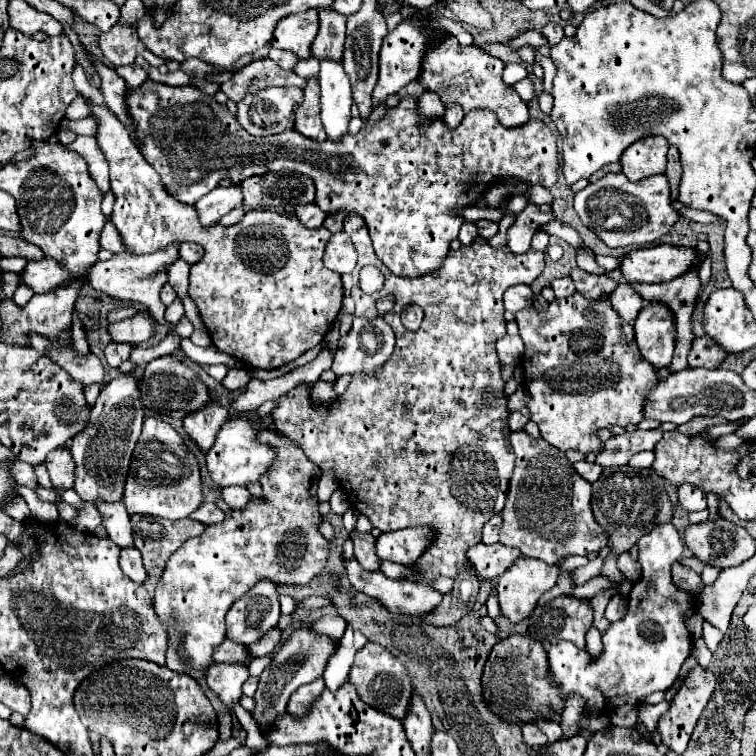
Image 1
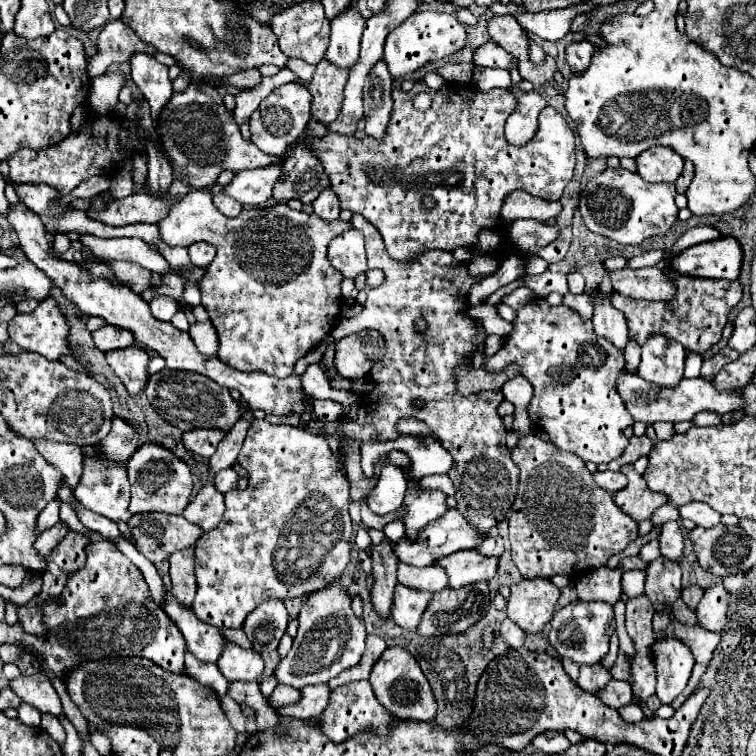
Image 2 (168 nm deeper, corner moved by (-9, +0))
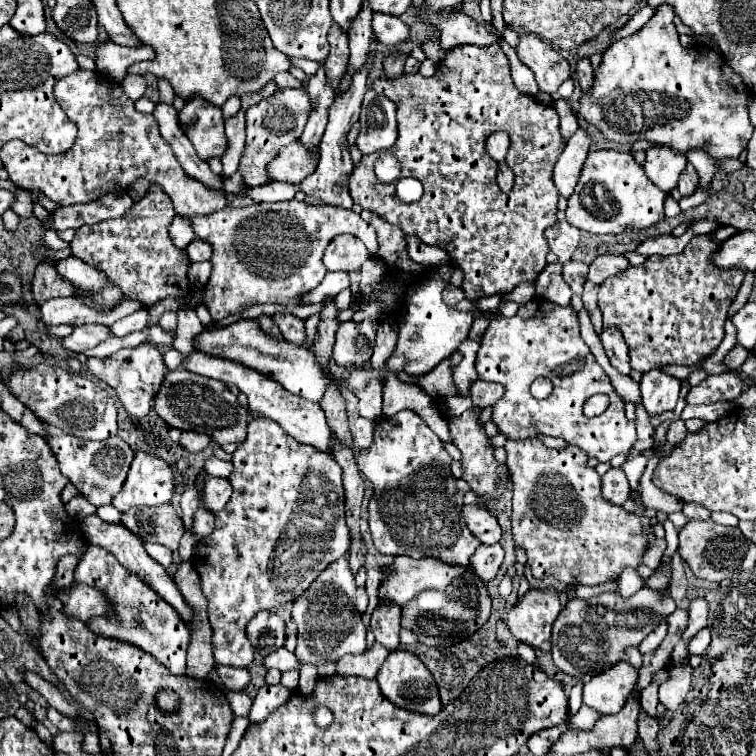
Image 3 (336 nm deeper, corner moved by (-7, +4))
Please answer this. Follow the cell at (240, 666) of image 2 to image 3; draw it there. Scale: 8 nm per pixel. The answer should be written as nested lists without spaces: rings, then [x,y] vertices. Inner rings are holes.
[[[255,418],[249,422],[247,428],[247,438],[245,442],[233,452],[233,466],[235,472],[229,476],[229,482],[233,486],[233,496],[229,500],[229,504],[225,504],[225,508],[221,512],[217,512],[215,516],[215,530],[211,536],[207,536],[205,540],[197,542],[195,546],[195,554],[193,554],[193,564],[201,576],[201,590],[209,602],[207,606],[207,614],[209,614],[209,622],[213,626],[212,651],[216,664],[221,666],[231,666],[233,668],[249,668],[255,660],[255,649],[246,637],[247,622],[253,618],[255,612],[259,610],[267,610],[267,608],[279,608],[287,602],[293,602],[297,596],[301,596],[309,584],[329,566],[333,564],[333,560],[345,556],[349,552],[349,544],[351,544],[351,536],[349,536],[349,528],[345,524],[345,494],[343,494],[343,472],[341,466],[337,464],[337,460],[333,458],[333,454],[329,452],[317,452],[317,448],[313,446],[305,446],[297,440],[293,440],[291,436],[287,436],[287,432],[275,424],[269,418]]]

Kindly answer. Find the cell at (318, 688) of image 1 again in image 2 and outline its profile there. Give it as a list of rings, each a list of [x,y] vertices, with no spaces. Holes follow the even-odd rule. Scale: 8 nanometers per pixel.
[[[279,684],[275,690],[273,690],[273,700],[277,706],[287,706],[287,704],[295,704],[301,696],[301,692],[297,688],[291,688],[291,686],[283,686]]]

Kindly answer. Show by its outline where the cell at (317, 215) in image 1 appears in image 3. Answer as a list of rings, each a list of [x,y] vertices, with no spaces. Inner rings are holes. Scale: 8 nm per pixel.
[[[373,36],[373,44],[369,46],[369,56],[367,56],[365,64],[353,74],[353,80],[349,84],[349,92],[345,92],[345,96],[335,96],[335,102],[329,106],[329,122],[327,122],[327,128],[325,128],[325,134],[323,134],[323,140],[321,140],[317,170],[313,172],[313,176],[307,176],[299,184],[301,192],[305,192],[307,196],[317,198],[323,204],[341,206],[341,208],[351,208],[353,206],[353,200],[349,198],[349,190],[347,190],[349,174],[353,170],[353,160],[351,160],[351,154],[349,154],[349,148],[347,148],[347,132],[359,120],[363,94],[367,90],[367,76],[369,76],[369,68],[373,66],[375,54],[377,54],[377,36]]]

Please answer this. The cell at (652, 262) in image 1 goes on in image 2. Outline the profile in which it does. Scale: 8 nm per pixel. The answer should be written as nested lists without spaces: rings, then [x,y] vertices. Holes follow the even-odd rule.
[[[725,236],[713,242],[691,246],[667,264],[675,272],[689,274],[689,276],[735,280],[739,278],[741,272],[743,250],[735,238]]]

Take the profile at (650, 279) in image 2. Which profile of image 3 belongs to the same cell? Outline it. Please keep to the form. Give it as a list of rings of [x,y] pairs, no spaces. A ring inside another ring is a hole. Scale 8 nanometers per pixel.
[[[605,254],[599,256],[591,266],[589,266],[589,280],[593,284],[603,284],[607,278],[625,272],[625,268],[631,268],[629,260],[619,254]]]

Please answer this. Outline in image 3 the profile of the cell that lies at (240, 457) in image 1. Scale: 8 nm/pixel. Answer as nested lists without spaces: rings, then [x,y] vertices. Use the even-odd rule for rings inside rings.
[[[209,476],[205,482],[205,506],[211,512],[219,512],[227,504],[227,500],[231,498],[231,490],[233,488],[229,486],[227,478]]]

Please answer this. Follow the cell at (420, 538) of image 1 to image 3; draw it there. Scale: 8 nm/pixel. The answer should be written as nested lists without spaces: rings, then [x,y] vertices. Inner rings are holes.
[[[465,506],[463,518],[465,518],[469,532],[473,532],[473,536],[477,536],[483,544],[499,542],[501,528],[499,528],[497,520],[489,514],[489,510],[485,510],[481,506]]]

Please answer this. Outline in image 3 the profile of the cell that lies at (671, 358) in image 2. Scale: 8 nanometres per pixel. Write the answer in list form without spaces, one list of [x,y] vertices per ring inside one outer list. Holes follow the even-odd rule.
[[[653,368],[643,372],[641,376],[641,396],[645,410],[649,414],[661,414],[665,410],[673,410],[679,398],[681,380],[663,372],[661,368]]]

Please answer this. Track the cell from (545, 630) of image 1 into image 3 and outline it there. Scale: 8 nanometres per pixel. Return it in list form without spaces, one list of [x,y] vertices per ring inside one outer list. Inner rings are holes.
[[[641,588],[631,598],[621,598],[617,592],[605,592],[591,600],[571,598],[553,624],[553,662],[565,674],[571,674],[579,680],[595,676],[617,664],[627,646],[639,646],[639,642],[657,628],[661,618],[669,616],[675,608],[677,606],[671,596],[661,598],[661,592],[647,588]]]

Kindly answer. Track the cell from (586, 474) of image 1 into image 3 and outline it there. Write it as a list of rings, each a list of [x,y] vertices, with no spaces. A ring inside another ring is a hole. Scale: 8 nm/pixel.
[[[609,468],[603,476],[601,476],[601,488],[603,488],[603,496],[605,500],[623,506],[623,502],[631,496],[631,488],[627,482],[627,476],[621,468]]]

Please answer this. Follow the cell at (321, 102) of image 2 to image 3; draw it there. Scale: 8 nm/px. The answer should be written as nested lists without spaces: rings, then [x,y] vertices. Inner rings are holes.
[[[331,28],[327,40],[331,50],[323,62],[323,68],[329,80],[329,86],[337,90],[337,84],[341,84],[341,76],[345,76],[349,66],[349,46],[347,46],[347,36],[339,28]]]

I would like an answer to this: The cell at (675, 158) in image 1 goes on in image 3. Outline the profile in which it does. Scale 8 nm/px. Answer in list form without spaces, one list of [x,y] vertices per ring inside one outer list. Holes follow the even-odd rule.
[[[687,164],[687,166],[685,166],[685,172],[681,172],[681,176],[679,176],[677,190],[681,192],[681,196],[689,196],[689,194],[693,194],[693,192],[695,192],[697,182],[699,182],[697,170],[695,170],[691,164]]]

